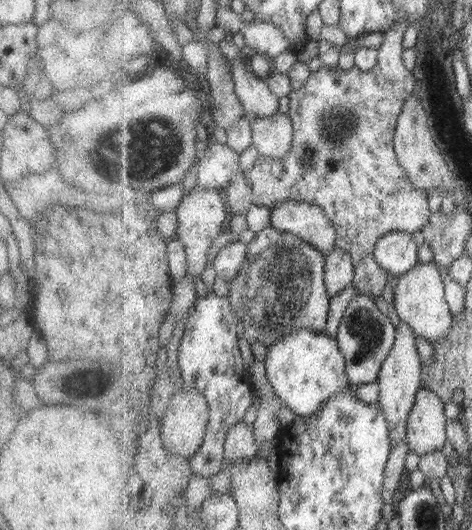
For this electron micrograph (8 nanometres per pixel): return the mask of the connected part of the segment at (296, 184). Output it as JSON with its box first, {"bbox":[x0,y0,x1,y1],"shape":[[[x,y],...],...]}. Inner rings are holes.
{"bbox":[244,17,431,299],"shape":[[[402,17],[402,19],[396,21],[396,24],[394,24],[394,27],[392,27],[388,33],[384,34],[383,43],[377,50],[378,62],[372,70],[365,71],[360,67],[354,67],[348,70],[338,66],[333,69],[321,67],[316,72],[311,73],[307,82],[289,95],[291,106],[288,113],[290,118],[293,120],[294,127],[293,145],[290,152],[283,159],[278,160],[259,156],[259,158],[254,162],[253,167],[244,172],[245,177],[249,180],[251,188],[251,203],[254,205],[275,209],[284,201],[297,200],[310,204],[317,204],[319,207],[322,207],[335,224],[337,230],[337,247],[346,250],[346,252],[349,252],[352,255],[356,273],[353,286],[359,290],[360,295],[366,295],[373,299],[381,298],[382,294],[384,294],[384,290],[386,290],[386,286],[388,286],[388,273],[375,259],[375,250],[379,241],[391,232],[409,232],[411,235],[420,232],[423,227],[428,224],[428,221],[431,218],[430,206],[428,206],[428,193],[426,193],[424,189],[418,188],[412,180],[408,179],[407,170],[399,161],[399,156],[395,149],[395,130],[397,123],[399,122],[399,116],[402,114],[405,104],[411,98],[414,90],[414,83],[417,82],[412,71],[404,66],[404,60],[402,60],[402,52],[404,52],[405,49],[403,47],[405,34],[413,23],[417,22],[412,19],[412,17]]]}

